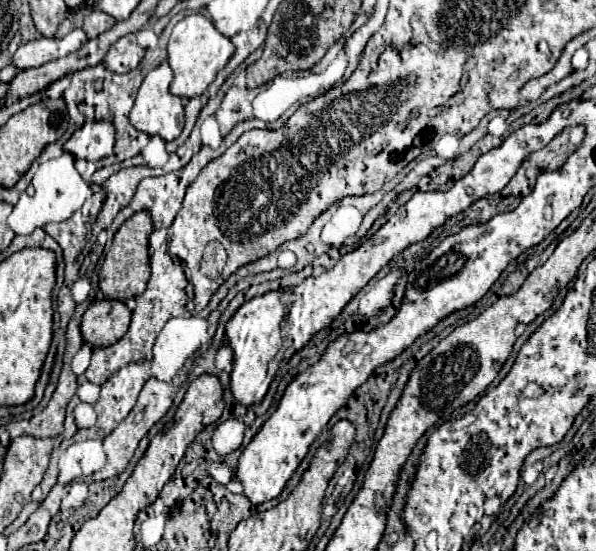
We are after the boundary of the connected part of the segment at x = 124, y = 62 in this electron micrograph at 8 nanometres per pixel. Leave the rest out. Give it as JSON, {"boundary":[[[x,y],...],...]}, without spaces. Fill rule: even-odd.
{"boundary":[[[126,34],[116,44],[110,46],[110,52],[106,54],[104,66],[112,72],[124,74],[124,72],[134,70],[142,58],[144,58],[144,48],[138,46],[136,34]]]}

